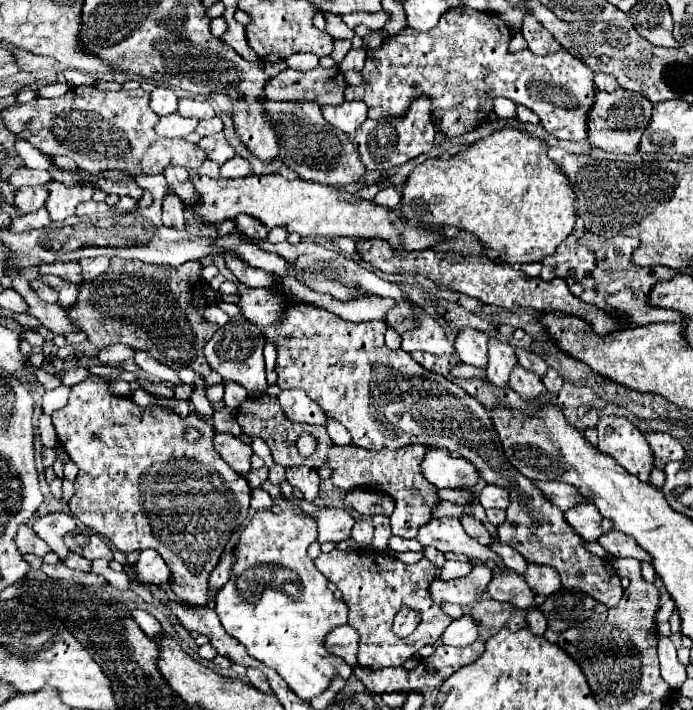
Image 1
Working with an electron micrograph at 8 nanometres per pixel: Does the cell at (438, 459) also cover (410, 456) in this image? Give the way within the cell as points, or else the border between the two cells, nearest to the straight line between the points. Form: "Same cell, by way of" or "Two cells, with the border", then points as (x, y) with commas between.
Two cells, with the border (429, 449), (424, 459), (421, 459), (420, 470), (424, 478), (437, 489)

